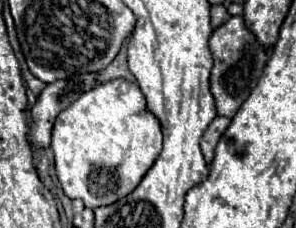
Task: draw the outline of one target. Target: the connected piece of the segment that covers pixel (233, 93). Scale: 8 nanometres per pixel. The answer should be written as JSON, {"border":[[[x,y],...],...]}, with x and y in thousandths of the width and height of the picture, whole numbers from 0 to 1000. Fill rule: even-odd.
{"border":[[[787,70],[747,123],[733,123],[706,175],[720,228],[720,307],[713,307],[713,412],[733,456],[733,500],[787,518],[814,456],[834,439],[841,404],[861,386],[902,263],[909,211],[889,202],[868,158],[828,114],[821,70]]]}

